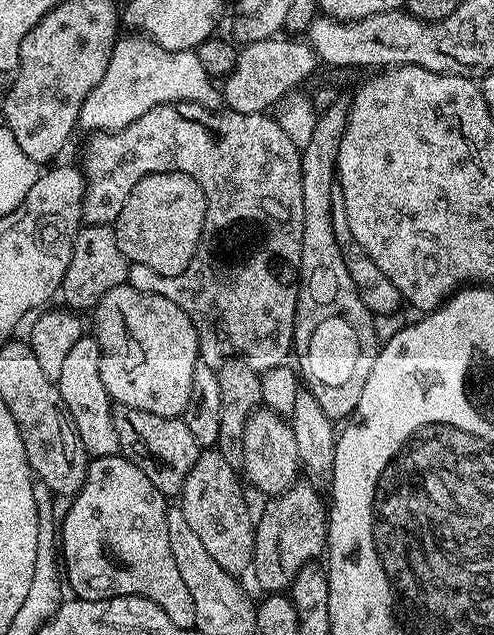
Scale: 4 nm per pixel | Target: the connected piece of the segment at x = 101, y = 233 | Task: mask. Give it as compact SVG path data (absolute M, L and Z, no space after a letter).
M83 226L79 230L76 241L72 245L72 261L68 261L68 273L64 273L60 299L67 308L75 312L89 312L98 306L100 297L108 293L108 289L116 289L127 282L126 267L128 260L120 253L120 245L116 245L116 233L113 226Z

